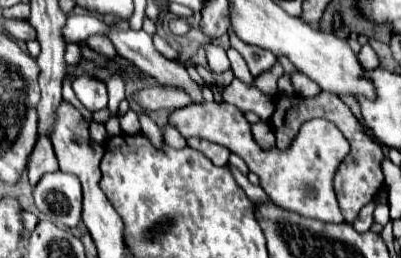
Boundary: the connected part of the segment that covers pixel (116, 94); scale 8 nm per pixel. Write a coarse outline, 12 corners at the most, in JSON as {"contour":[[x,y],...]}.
{"contour":[[112,77],[106,83],[108,109],[116,113],[124,95],[124,83],[120,77]]}

